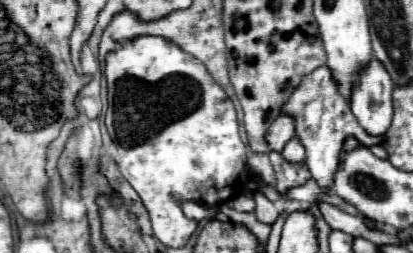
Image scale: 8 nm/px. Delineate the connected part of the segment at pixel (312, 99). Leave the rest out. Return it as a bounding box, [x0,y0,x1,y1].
[283,65,383,191]

